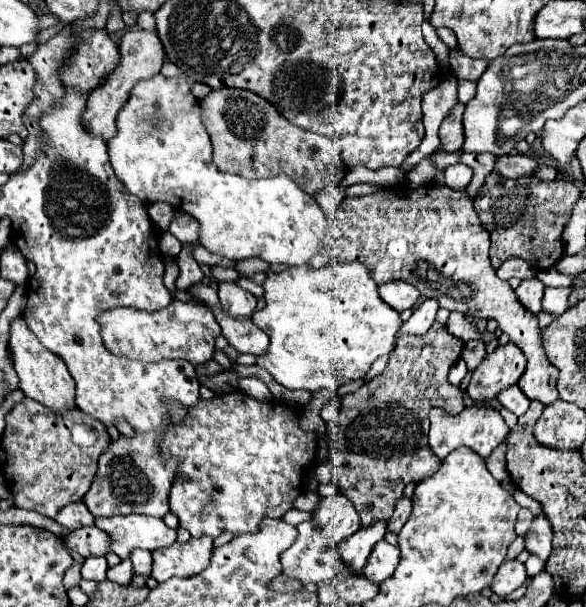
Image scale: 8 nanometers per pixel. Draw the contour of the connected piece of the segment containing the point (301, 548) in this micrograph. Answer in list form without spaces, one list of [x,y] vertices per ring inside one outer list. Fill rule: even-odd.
[[[337,492],[331,498],[321,498],[319,506],[313,512],[313,518],[309,522],[301,522],[297,526],[299,534],[297,534],[295,544],[281,554],[283,574],[293,578],[293,580],[299,580],[301,584],[307,584],[307,582],[315,582],[317,584],[317,582],[331,580],[331,578],[341,578],[341,580],[353,578],[349,574],[349,570],[339,562],[335,544],[345,540],[345,538],[349,538],[359,528],[361,528],[359,514],[357,514],[353,502],[347,496]]]

